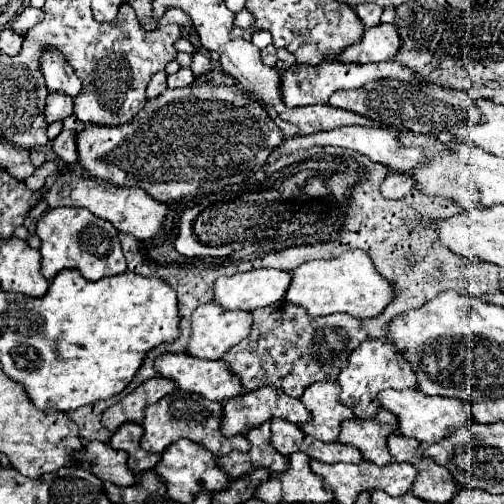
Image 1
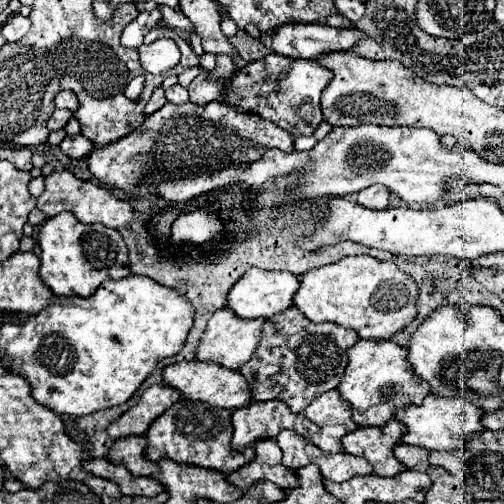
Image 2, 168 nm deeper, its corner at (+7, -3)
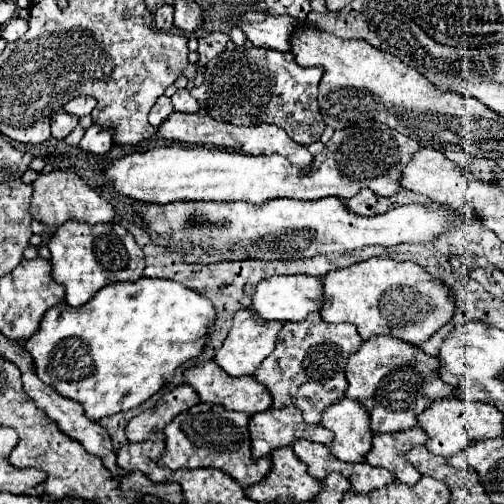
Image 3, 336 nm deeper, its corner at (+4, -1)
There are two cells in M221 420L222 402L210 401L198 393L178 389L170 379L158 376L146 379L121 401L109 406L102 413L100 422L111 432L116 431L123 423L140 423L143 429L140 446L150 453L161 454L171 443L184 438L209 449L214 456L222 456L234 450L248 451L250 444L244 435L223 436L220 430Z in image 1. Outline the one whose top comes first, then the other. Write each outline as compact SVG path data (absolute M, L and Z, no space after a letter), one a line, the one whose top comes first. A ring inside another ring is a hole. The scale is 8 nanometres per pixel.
M158 376L146 379L121 401L109 406L102 413L100 422L109 431L116 429L127 422L142 423L145 406L156 403L168 393L176 389L175 383L166 377Z
M174 389L156 403L145 406L141 423L143 429L140 446L144 451L161 454L178 439L189 439L202 445L216 455L225 455L234 450L246 452L250 449L244 435L225 437L220 430L222 420L222 402L210 401L198 393L190 393L181 389Z

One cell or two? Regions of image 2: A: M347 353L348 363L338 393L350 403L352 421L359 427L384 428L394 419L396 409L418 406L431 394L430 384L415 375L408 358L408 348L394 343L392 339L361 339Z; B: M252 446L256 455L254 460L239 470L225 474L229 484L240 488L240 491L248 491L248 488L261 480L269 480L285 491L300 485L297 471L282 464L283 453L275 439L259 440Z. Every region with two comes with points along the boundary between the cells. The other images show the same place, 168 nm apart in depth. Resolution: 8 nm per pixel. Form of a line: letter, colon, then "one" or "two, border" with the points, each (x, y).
A: one
B: one

